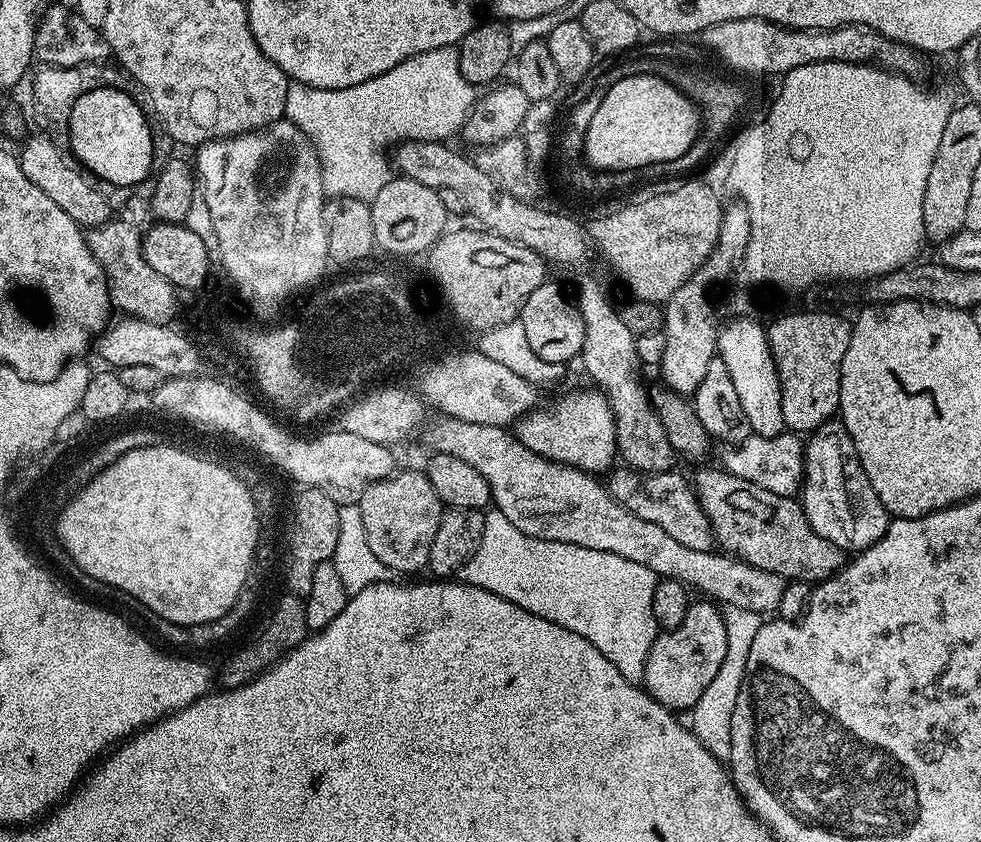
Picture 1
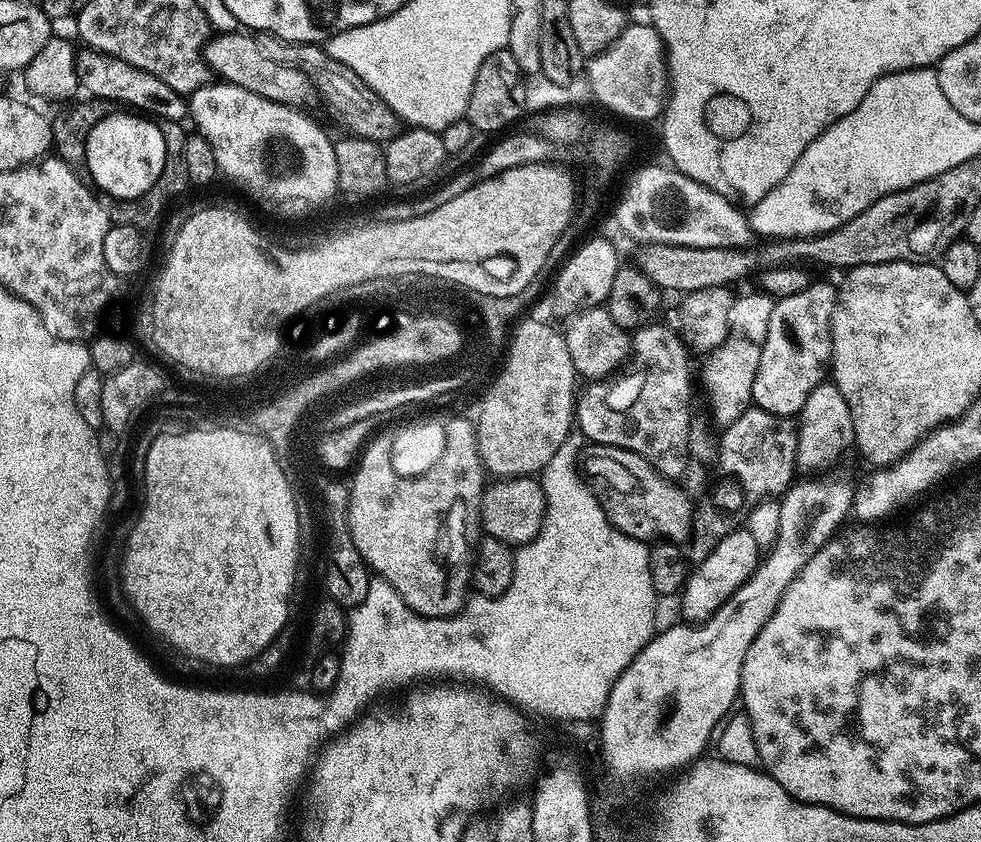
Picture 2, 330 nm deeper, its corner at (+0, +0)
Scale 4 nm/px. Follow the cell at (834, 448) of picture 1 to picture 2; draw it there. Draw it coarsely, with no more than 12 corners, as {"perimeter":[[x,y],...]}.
{"perimeter":[[836,384],[812,391],[798,414],[801,473],[834,465],[856,439]]}

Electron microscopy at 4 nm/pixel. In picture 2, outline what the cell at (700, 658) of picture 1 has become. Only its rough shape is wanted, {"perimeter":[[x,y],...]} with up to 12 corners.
{"perimeter":[[742,527],[695,565],[679,593],[703,622],[754,574],[762,549]]}

